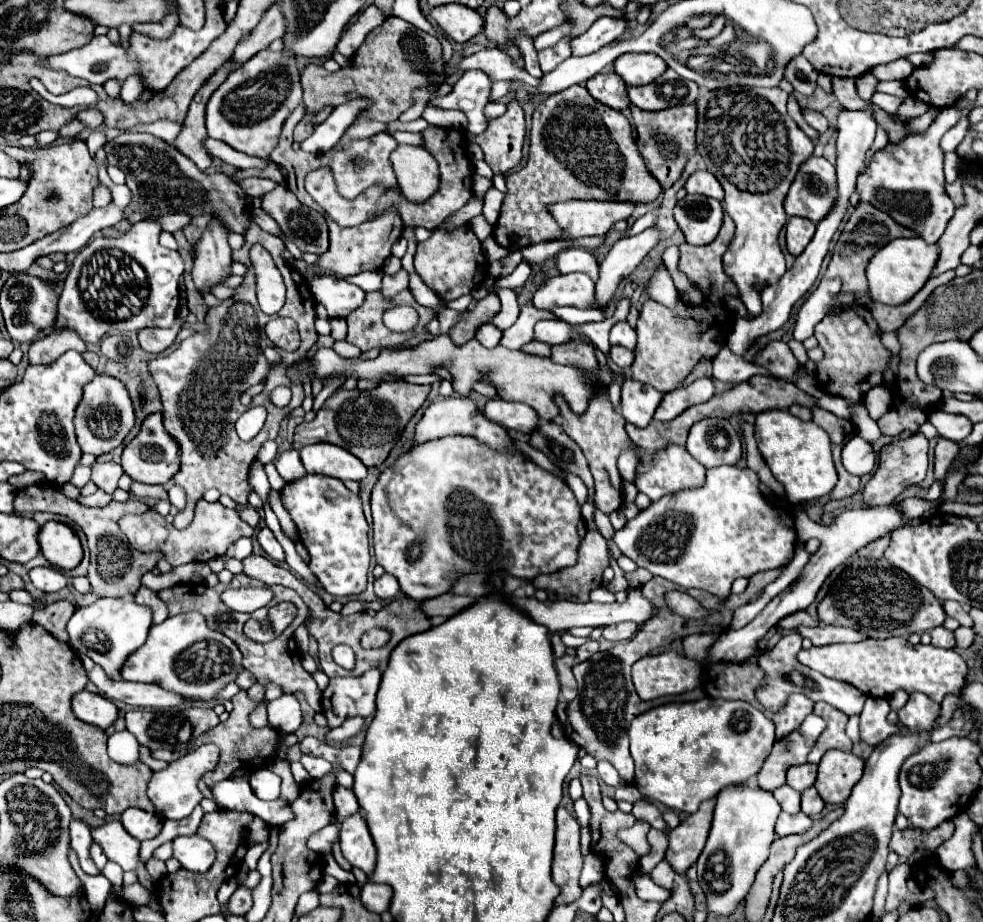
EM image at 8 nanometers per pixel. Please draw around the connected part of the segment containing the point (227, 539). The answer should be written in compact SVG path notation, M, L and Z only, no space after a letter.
M200 499L196 503L196 513L194 513L192 523L180 531L174 525L168 525L168 521L152 509L142 515L124 515L118 521L118 527L126 535L128 543L134 549L138 549L142 553L162 551L174 567L190 563L190 561L210 561L214 557L222 557L226 553L228 545L232 545L240 537L252 537L252 533L254 533L254 529L240 519L236 509L228 509L218 501L208 503L204 499Z

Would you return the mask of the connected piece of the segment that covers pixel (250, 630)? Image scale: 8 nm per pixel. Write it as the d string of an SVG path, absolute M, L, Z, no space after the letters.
M249 619L246 622L246 625L244 625L244 633L246 633L246 637L250 637L252 641L258 643L266 643L276 638L272 635L272 631L264 631L262 625L254 619Z

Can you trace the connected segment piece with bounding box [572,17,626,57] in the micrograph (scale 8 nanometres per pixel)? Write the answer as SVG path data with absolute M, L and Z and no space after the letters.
M600 17L586 33L572 39L572 55L580 57L598 51L600 47L616 41L624 33L624 27L626 27L626 19L612 21L612 17Z

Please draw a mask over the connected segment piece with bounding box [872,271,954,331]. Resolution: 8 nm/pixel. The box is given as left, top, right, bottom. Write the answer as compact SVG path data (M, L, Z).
M954 271L942 273L940 277L932 277L908 303L902 303L902 305L896 305L896 307L882 305L882 303L872 303L872 315L874 315L876 323L880 325L882 331L898 331L904 325L904 321L910 315L914 315L926 303L926 299L930 297L930 293L936 287L940 287L944 283L950 283L952 279L954 279Z

